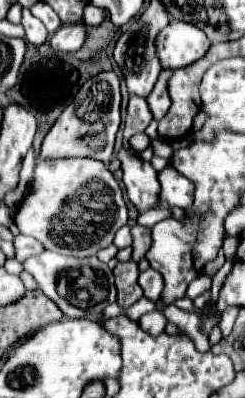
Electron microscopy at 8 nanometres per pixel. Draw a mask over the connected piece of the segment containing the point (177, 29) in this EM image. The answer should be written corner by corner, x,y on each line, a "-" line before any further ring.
173,19
161,33
159,33
159,59
163,67
179,69
195,63
201,59
211,47
209,37
195,27
193,23

